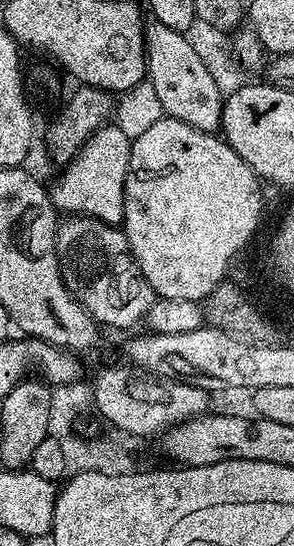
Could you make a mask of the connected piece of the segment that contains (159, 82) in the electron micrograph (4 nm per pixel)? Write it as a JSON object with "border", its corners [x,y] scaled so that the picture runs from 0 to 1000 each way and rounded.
{"border":[[[520,37],[493,48],[493,92],[500,147],[541,176],[558,211],[592,212],[609,223],[636,223],[636,231],[663,231],[694,242],[735,244],[752,233],[765,185],[718,130],[636,77],[629,60],[582,55],[582,48],[554,48],[554,40]]]}

